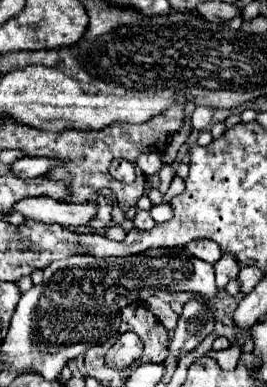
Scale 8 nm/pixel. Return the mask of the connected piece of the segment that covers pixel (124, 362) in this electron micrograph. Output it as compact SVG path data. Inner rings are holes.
M124 333L106 353L106 363L108 363L108 367L122 371L122 369L130 367L134 361L138 361L140 353L142 353L140 337L136 333Z

